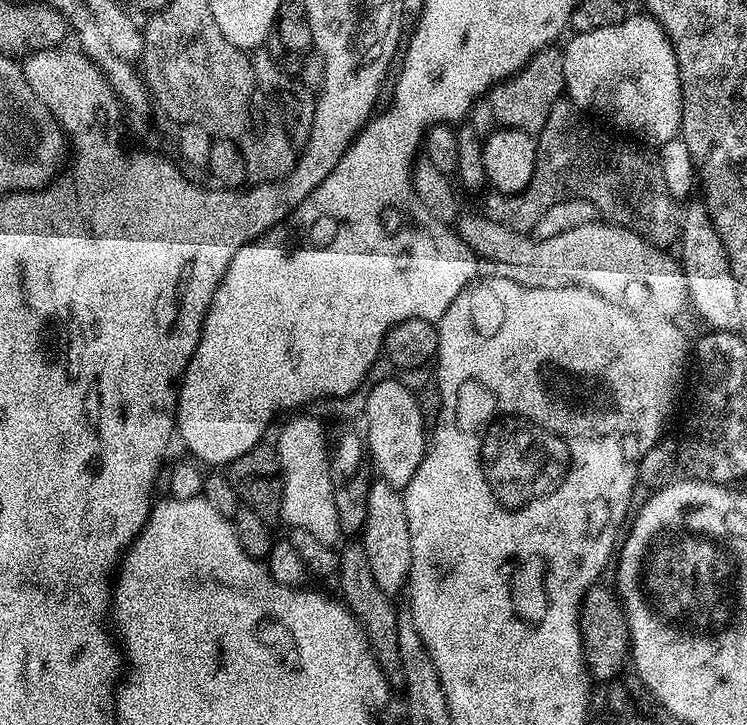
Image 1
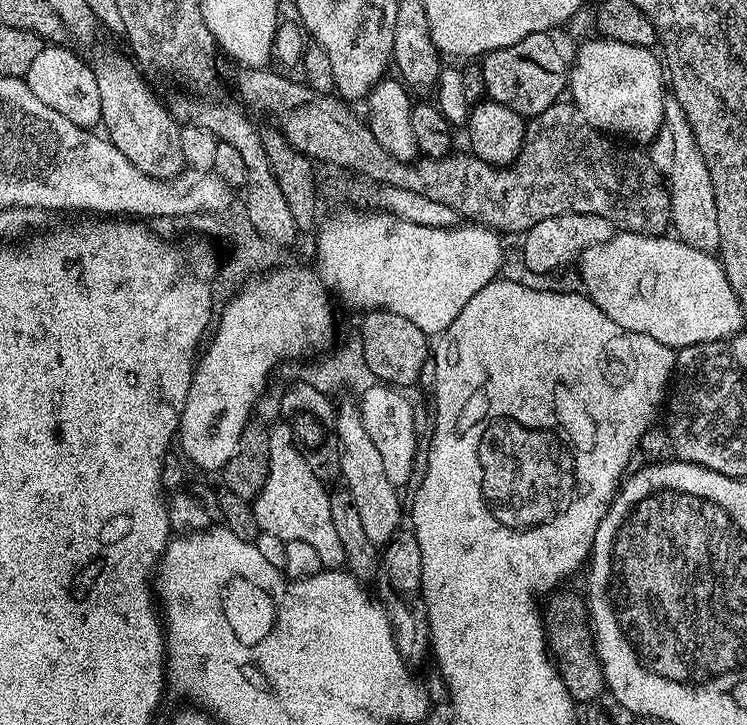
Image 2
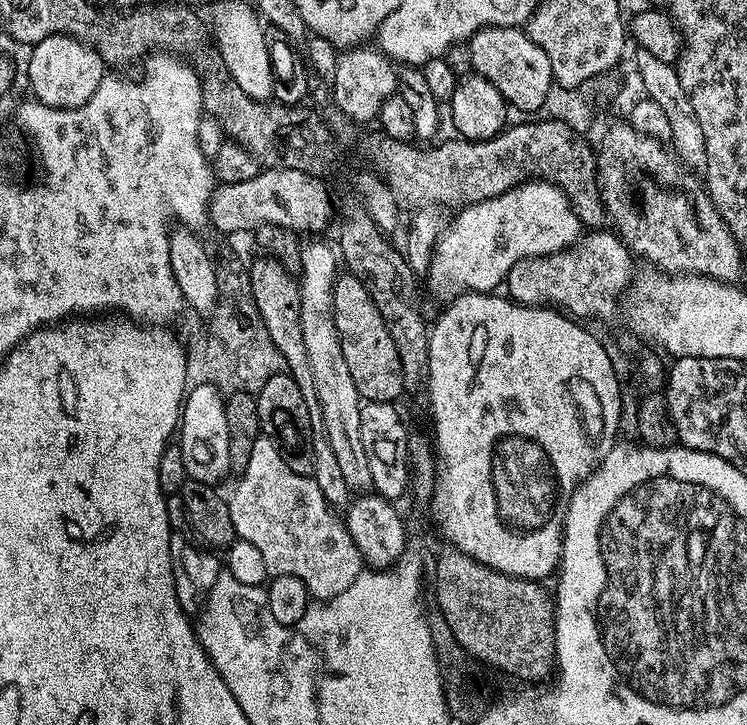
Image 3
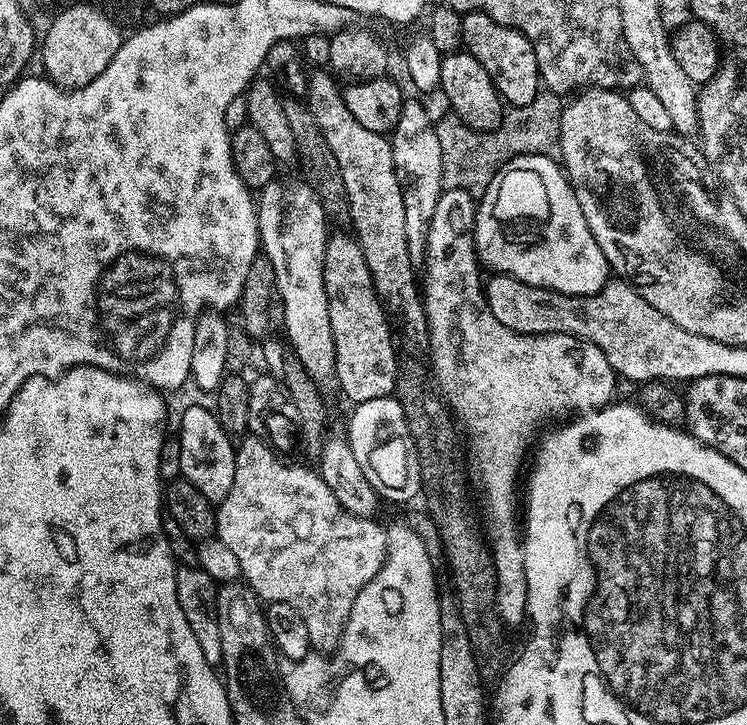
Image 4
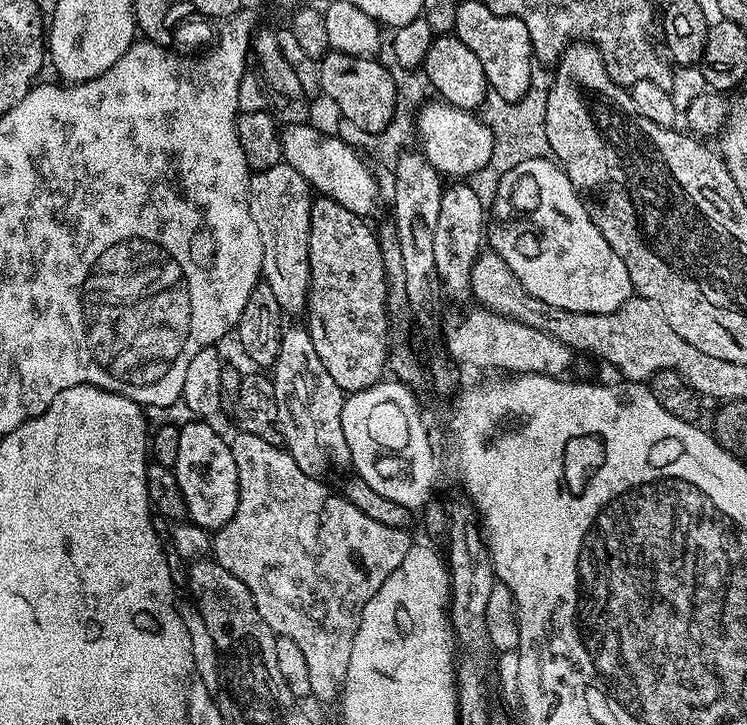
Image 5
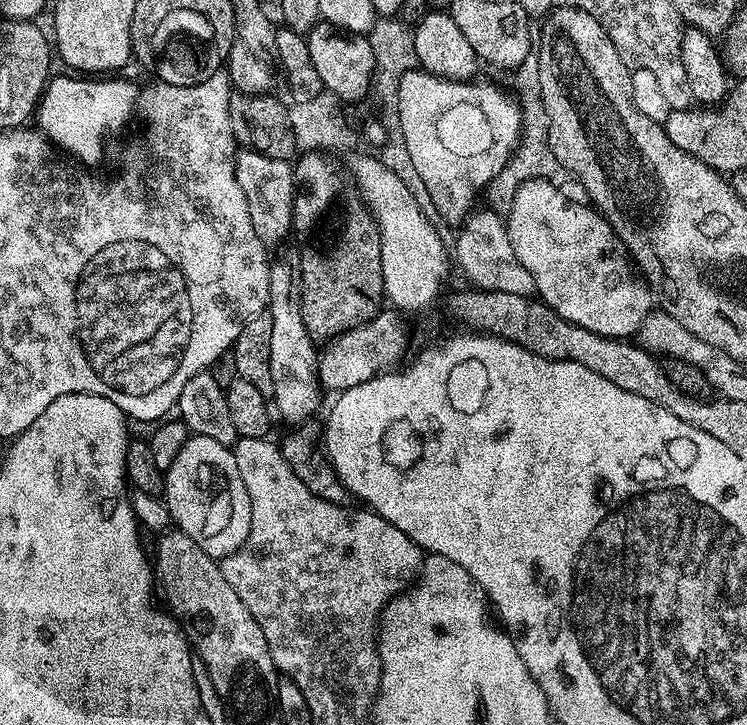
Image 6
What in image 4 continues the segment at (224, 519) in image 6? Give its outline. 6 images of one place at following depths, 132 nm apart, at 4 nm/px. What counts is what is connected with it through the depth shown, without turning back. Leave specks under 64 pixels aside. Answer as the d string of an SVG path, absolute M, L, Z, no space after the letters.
M192 404L180 416L180 433L178 433L182 450L182 466L180 476L190 481L206 498L219 502L230 494L230 486L234 486L234 466L236 465L236 449L233 437L220 425L215 411L211 407L203 408L200 404Z

